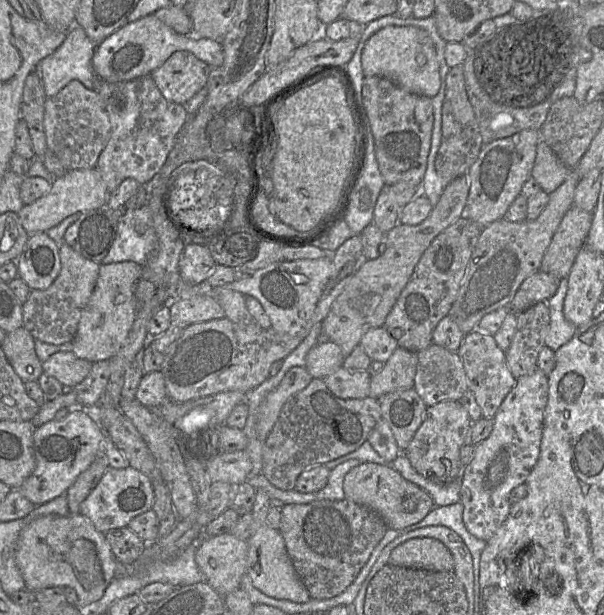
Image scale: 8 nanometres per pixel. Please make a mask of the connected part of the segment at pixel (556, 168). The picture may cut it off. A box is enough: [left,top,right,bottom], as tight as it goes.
[532,141,571,194]

